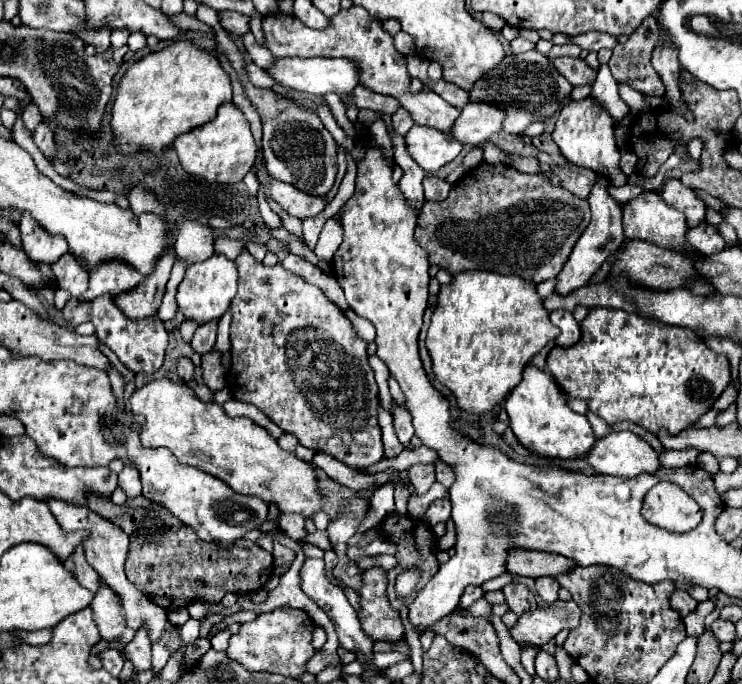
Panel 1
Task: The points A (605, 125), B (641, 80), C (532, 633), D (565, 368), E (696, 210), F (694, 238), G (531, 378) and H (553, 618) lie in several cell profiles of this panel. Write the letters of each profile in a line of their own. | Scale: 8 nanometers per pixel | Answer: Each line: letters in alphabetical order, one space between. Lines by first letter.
A
B
C H
D
E
F
G

